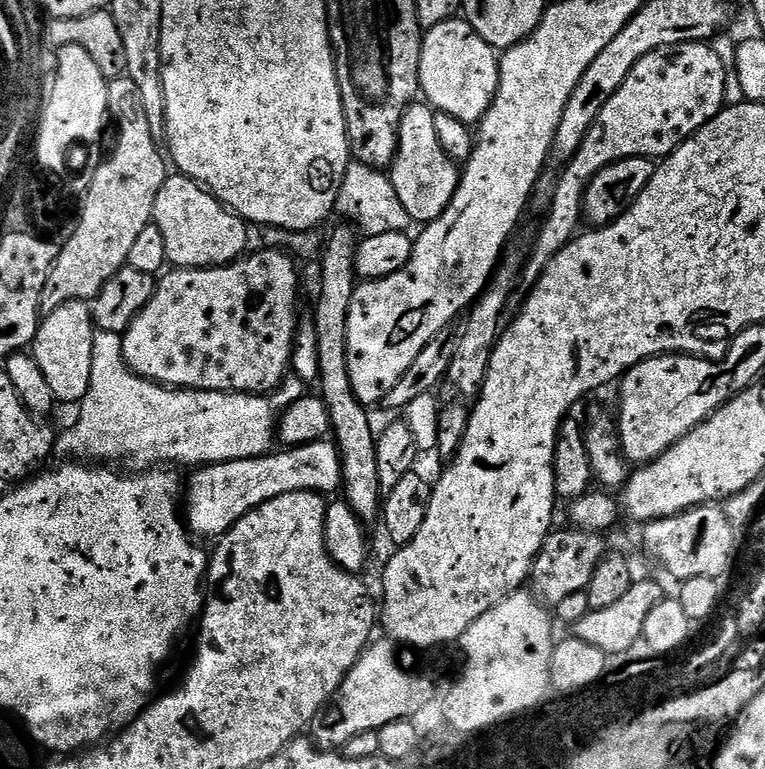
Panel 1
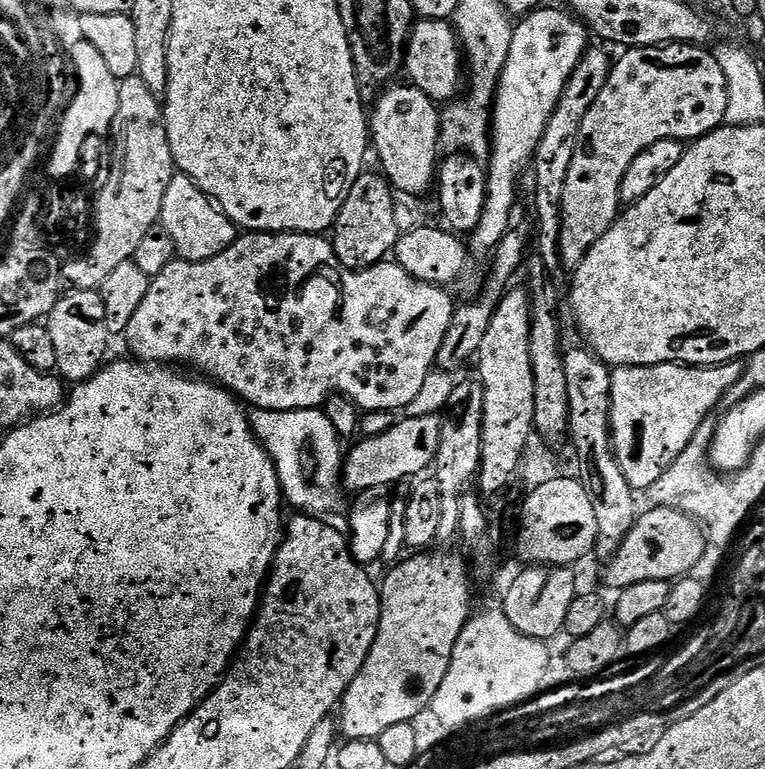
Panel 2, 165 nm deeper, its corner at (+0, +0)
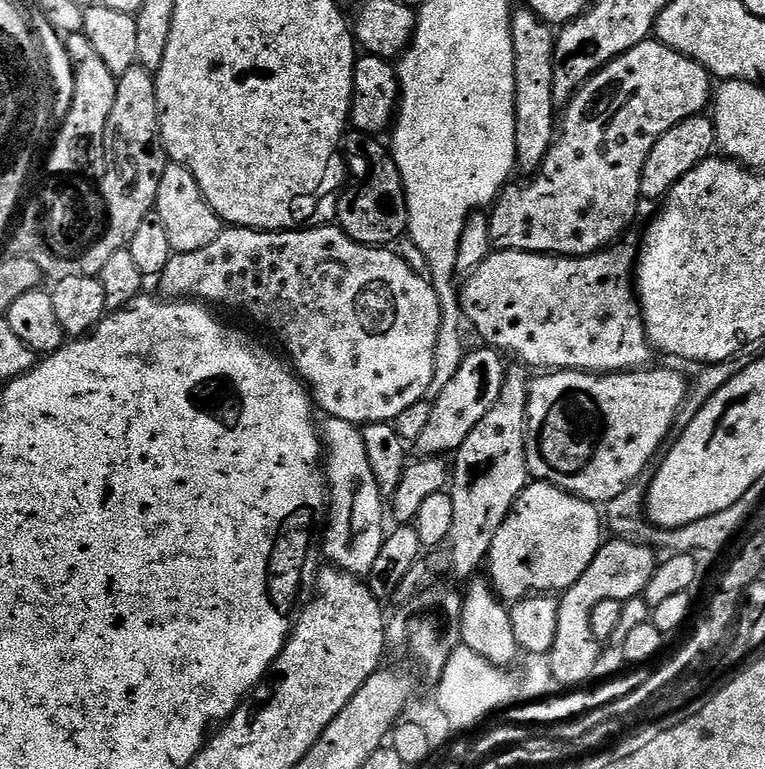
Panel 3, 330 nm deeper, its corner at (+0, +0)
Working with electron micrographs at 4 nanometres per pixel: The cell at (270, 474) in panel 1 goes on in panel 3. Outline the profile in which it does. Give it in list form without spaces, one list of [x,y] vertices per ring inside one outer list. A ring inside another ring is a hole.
[[[480,346],[477,352],[469,351],[464,360],[458,366],[458,374],[450,378],[446,390],[431,401],[432,413],[428,421],[420,428],[416,436],[416,448],[424,458],[444,458],[454,454],[470,438],[470,430],[486,418],[490,406],[500,401],[502,386],[504,385],[504,373],[506,371],[505,357],[497,349],[491,346]]]

